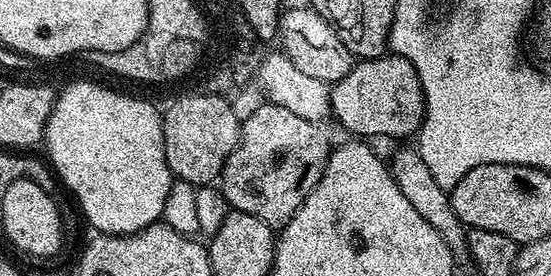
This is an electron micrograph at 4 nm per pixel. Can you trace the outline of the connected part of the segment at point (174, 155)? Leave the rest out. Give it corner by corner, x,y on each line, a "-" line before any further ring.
201,93
202,95
182,95
170,103
170,108
162,115
162,136
164,137
164,157
170,166
171,176
193,184
194,187
205,187
213,184
221,176
224,165
230,154
236,149
240,134
240,120
234,112
234,104
222,93

